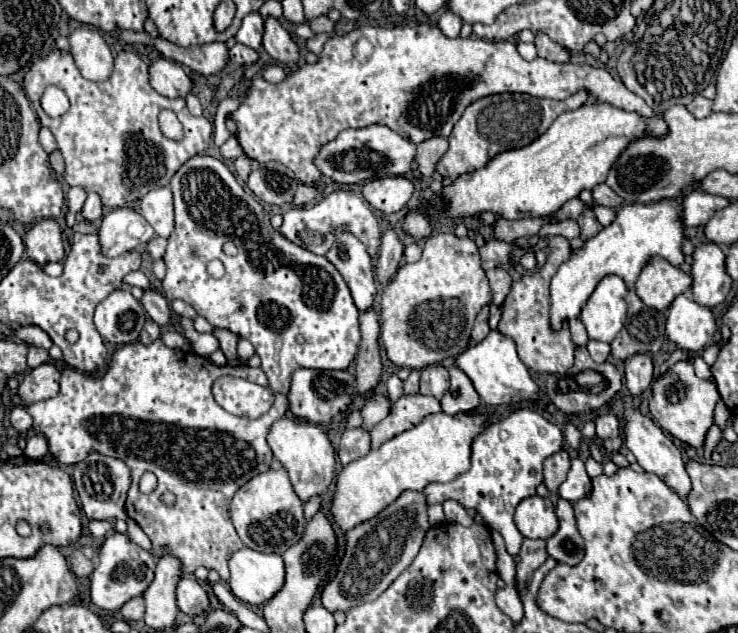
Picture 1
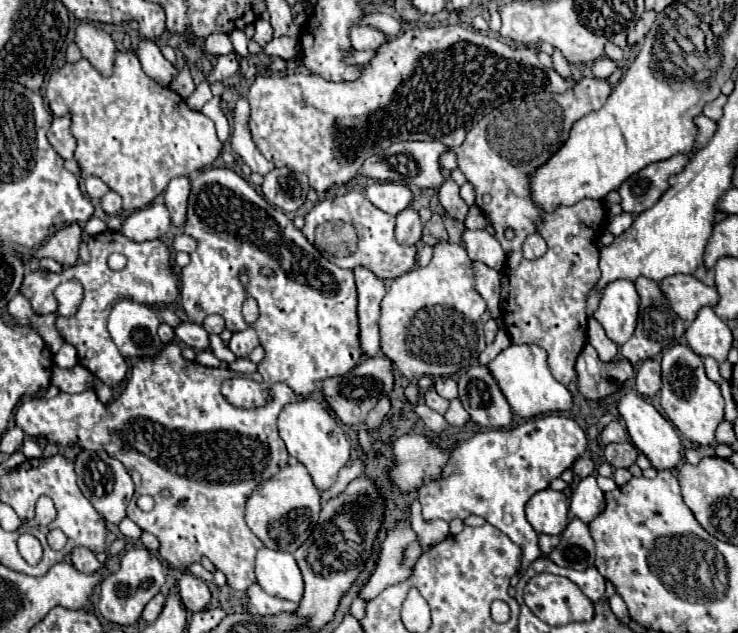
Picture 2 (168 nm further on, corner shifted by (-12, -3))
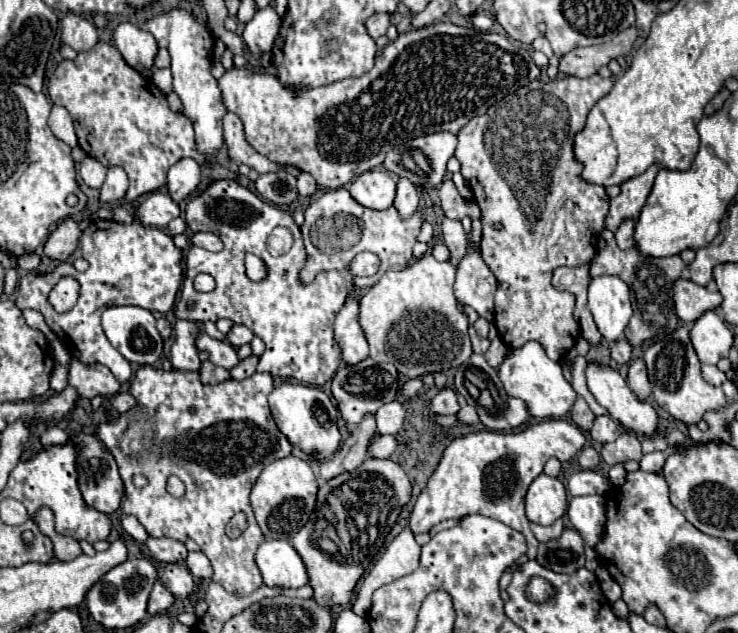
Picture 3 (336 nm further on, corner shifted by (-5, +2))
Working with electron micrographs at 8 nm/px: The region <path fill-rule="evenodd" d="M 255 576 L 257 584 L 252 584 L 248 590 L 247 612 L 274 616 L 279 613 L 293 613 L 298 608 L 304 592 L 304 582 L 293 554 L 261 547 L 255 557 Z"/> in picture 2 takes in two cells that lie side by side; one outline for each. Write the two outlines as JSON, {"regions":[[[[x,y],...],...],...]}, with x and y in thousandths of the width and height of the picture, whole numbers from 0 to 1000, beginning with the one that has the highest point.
{"regions":[[[[354,864],[346,880],[346,910],[363,940],[407,951],[412,919],[397,875]]],[[[341,923],[336,937],[337,948],[333,965],[339,970],[371,973],[378,968],[397,968],[405,956],[405,951],[389,949],[363,940],[350,923]]]]}

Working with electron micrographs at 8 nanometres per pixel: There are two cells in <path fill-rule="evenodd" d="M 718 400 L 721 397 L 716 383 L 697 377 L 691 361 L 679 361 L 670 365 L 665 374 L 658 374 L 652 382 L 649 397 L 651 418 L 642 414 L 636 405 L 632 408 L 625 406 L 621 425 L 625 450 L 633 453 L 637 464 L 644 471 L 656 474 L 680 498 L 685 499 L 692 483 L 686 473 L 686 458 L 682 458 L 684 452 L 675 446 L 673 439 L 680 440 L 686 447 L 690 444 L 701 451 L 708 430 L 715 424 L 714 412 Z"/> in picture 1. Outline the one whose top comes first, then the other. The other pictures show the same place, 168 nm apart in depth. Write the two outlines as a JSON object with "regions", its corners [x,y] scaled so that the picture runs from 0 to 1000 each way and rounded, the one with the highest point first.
{"regions":[[[[920,570],[908,577],[901,591],[892,591],[883,603],[879,640],[882,662],[909,692],[925,698],[930,706],[940,705],[950,712],[959,679],[969,670],[970,637],[977,632],[966,602],[944,596],[936,570]]],[[[852,640],[847,641],[844,662],[841,684],[847,711],[858,716],[863,733],[866,733],[873,744],[889,749],[889,752],[900,758],[909,773],[913,773],[921,787],[928,788],[928,785],[932,784],[934,773],[938,771],[938,763],[930,747],[930,724],[924,724],[925,711],[919,709],[915,705],[912,692],[904,687],[885,662],[870,654],[862,640],[858,640],[856,645],[852,645]]]]}

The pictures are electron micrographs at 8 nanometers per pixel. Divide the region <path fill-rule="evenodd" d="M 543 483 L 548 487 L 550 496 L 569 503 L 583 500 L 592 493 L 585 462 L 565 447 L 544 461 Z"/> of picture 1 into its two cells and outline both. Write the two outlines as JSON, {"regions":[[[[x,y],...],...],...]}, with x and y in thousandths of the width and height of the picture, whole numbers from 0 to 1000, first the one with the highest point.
{"regions":[[[[764,706],[737,728],[736,763],[743,769],[745,784],[753,784],[756,769],[767,758],[772,744],[775,720],[775,714]]],[[[780,719],[775,720],[774,738],[767,758],[756,769],[753,787],[771,795],[783,793],[802,779],[801,757],[793,741],[793,730]]]]}

